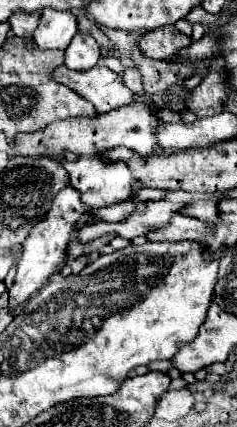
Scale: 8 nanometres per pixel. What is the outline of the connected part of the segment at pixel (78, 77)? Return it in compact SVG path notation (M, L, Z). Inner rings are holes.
M65 64L53 72L53 80L65 84L73 92L79 92L89 100L97 112L111 112L119 106L127 106L133 94L121 82L121 76L105 66L93 66L83 72L73 72Z

